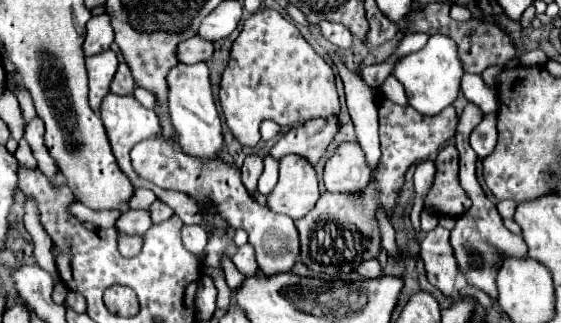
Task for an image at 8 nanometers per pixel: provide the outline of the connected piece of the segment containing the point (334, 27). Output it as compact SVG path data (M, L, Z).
M322 22L320 28L322 28L324 36L326 36L332 44L336 44L338 48L344 48L344 50L346 50L346 48L352 46L352 34L350 34L350 30L348 30L344 24Z

